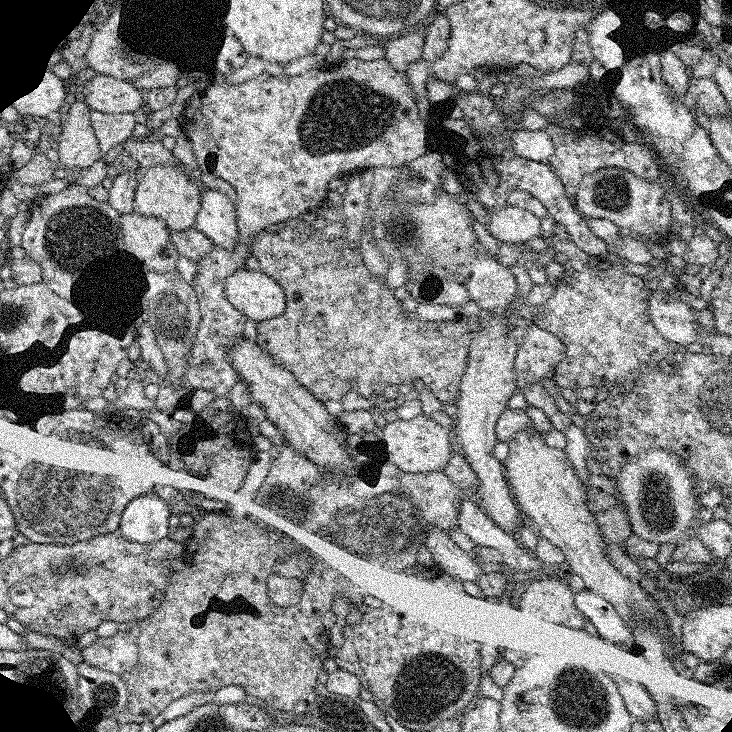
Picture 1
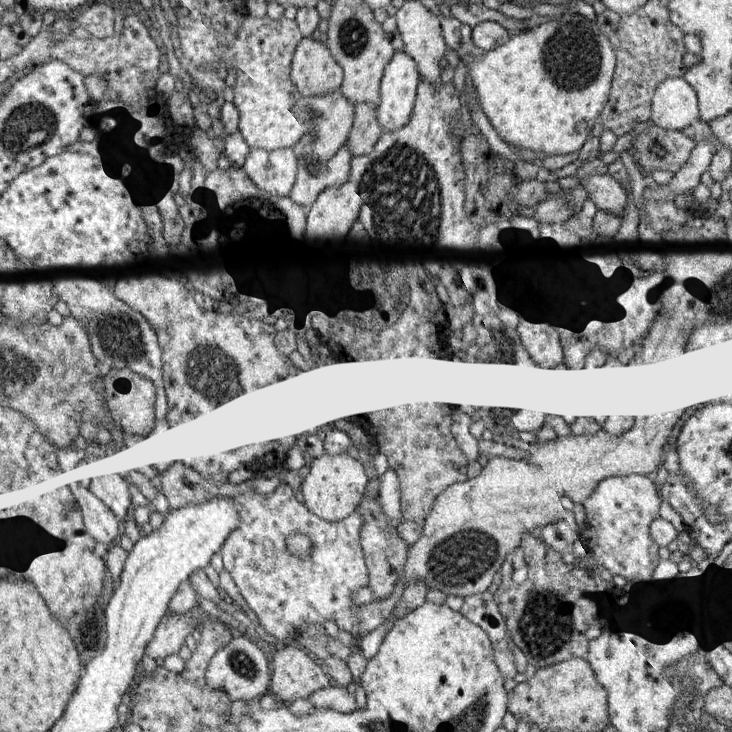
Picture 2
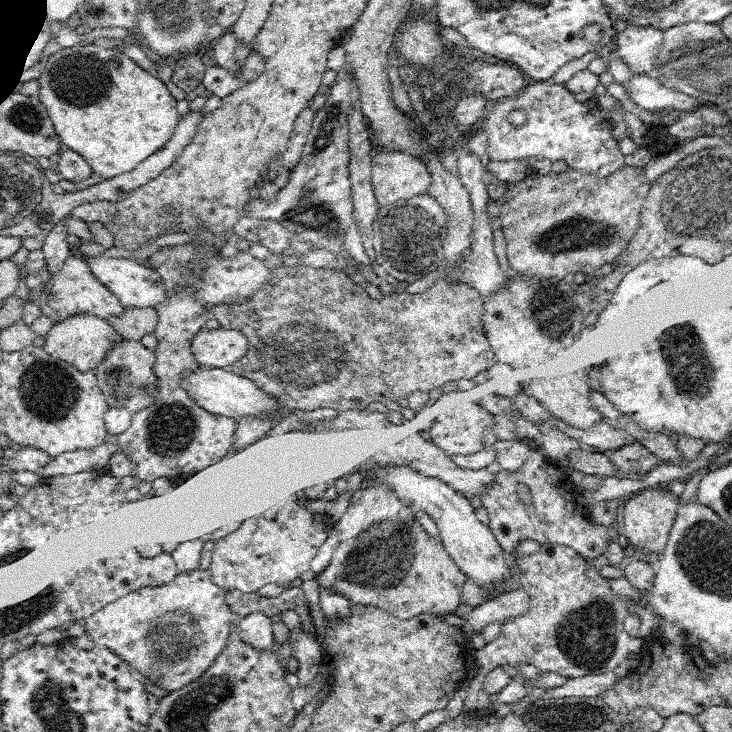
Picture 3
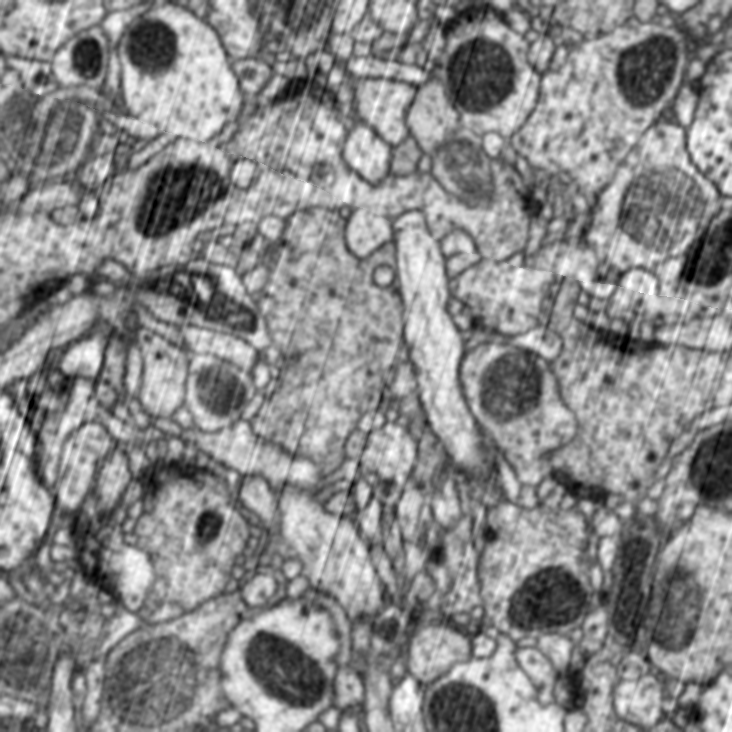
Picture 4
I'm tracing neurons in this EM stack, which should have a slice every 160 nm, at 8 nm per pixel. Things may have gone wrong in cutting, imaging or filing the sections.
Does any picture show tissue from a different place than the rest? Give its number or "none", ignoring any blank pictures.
none

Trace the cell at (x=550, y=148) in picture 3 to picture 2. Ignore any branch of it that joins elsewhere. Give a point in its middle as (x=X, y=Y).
(x=618, y=514)

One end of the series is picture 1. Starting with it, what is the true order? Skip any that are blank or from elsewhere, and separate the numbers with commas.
1, 4, 3, 2

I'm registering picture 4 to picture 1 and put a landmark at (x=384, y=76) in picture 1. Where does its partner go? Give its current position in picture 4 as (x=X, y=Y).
(x=118, y=200)

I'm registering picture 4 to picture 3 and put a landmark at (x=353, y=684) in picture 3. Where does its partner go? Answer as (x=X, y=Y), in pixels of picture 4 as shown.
(x=642, y=380)

